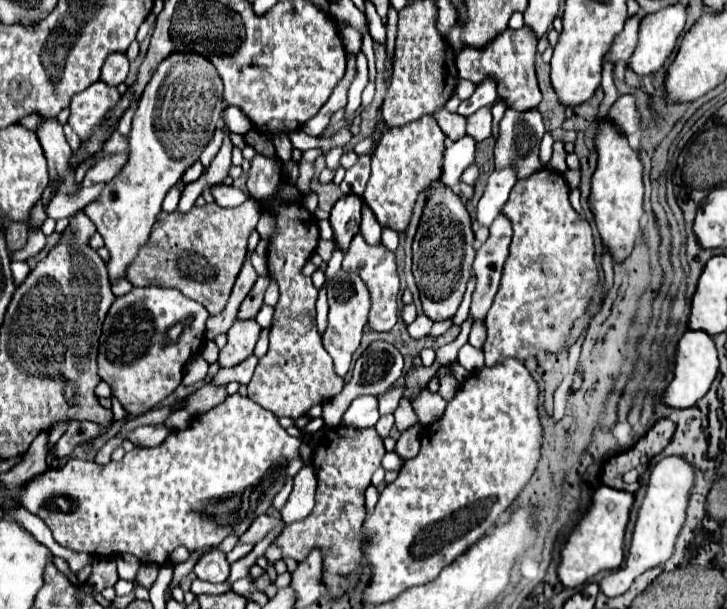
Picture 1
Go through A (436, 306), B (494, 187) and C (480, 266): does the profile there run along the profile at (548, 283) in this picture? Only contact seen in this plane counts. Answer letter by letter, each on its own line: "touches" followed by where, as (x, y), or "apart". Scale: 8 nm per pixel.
A: apart
B: touches (508, 197)
C: touches (503, 264)

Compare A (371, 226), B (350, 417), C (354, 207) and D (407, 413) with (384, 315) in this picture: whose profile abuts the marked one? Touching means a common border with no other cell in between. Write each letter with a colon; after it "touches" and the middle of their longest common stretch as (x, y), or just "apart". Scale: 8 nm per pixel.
A: touches (366, 240)
B: apart
C: touches (350, 241)
D: apart

